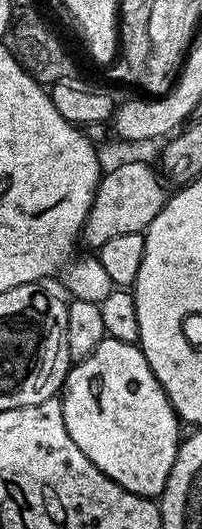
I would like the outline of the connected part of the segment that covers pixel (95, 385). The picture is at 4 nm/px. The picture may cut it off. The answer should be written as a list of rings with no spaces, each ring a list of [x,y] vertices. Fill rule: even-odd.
[[[108,336],[104,338],[91,356],[70,365],[60,399],[71,440],[79,444],[79,452],[83,452],[99,472],[127,488],[127,492],[135,492],[144,498],[156,499],[164,492],[167,476],[171,476],[177,450],[183,441],[183,426],[167,392],[163,392],[155,372],[151,372],[151,364],[147,364],[147,356],[143,356],[140,345]]]

